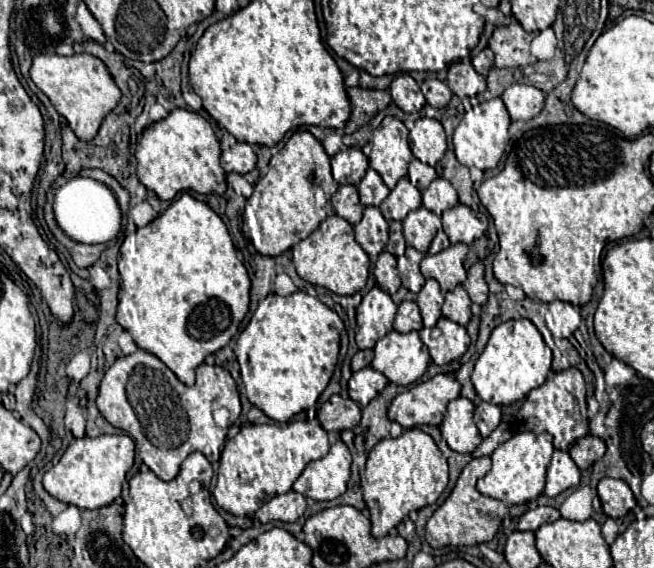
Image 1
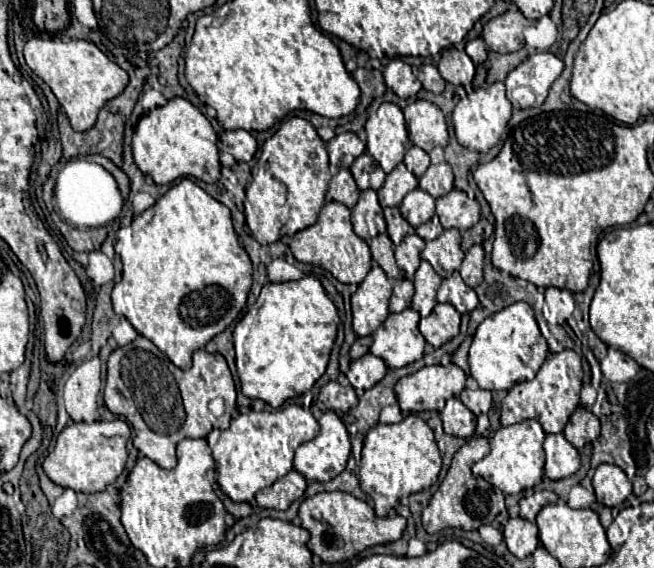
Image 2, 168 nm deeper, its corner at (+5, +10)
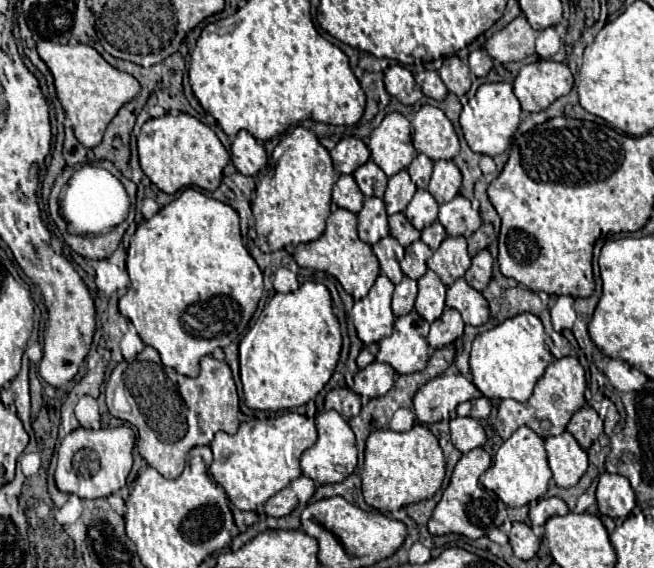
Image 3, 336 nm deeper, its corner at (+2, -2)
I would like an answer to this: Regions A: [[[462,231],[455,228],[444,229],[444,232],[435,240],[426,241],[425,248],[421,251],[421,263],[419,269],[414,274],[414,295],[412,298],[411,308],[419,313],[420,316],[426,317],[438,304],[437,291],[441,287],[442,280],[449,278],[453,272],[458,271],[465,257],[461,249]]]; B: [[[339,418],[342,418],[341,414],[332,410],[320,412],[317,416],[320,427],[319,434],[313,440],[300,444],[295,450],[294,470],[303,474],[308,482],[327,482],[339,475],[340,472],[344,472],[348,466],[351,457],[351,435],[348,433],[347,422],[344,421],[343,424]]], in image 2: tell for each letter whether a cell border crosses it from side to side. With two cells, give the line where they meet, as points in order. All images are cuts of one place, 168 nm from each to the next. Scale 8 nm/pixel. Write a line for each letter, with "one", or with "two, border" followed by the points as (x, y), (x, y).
A: two, border (421, 259), (424, 259), (443, 278)
B: one

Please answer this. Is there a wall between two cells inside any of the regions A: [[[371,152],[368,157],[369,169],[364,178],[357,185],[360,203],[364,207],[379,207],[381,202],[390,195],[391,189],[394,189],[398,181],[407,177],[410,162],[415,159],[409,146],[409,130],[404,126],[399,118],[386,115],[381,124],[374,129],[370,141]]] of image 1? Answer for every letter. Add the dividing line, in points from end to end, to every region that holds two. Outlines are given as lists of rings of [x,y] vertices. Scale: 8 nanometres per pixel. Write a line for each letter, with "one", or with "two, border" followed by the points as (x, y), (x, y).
A: two, border (369, 168), (371, 167), (390, 189)

